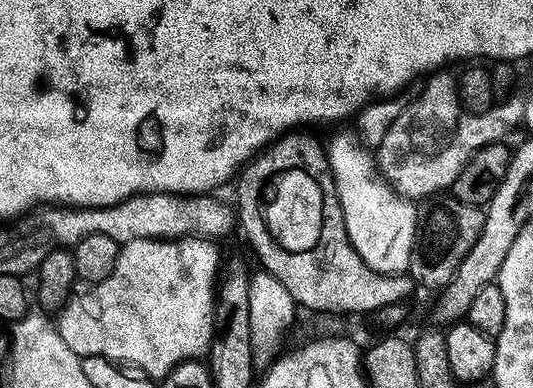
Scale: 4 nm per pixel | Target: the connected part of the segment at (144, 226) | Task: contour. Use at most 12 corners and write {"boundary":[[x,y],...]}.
{"boundary":[[140,193],[111,208],[40,205],[19,225],[74,247],[101,233],[131,240],[218,239],[227,205]]}

